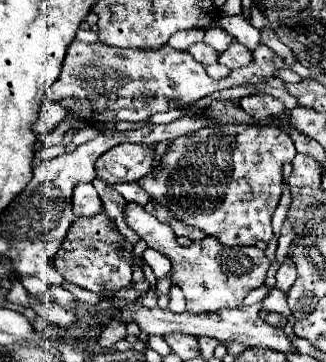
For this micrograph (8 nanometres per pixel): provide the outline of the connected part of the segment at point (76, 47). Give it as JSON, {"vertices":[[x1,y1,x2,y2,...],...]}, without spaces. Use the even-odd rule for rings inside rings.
{"vertices":[[74,40,68,46,62,72,46,92,48,100,60,100,64,108,84,118,86,122,140,122,158,112,166,112,172,108,182,108,192,104,204,96,220,92,224,88,242,86,246,82,264,82,274,76,278,66,284,66,282,60,264,44,256,50,256,64,252,68,232,70,226,80,212,80,204,66,198,64,190,52,174,50,164,44,158,50,130,50,116,48,102,42,88,44]]}

